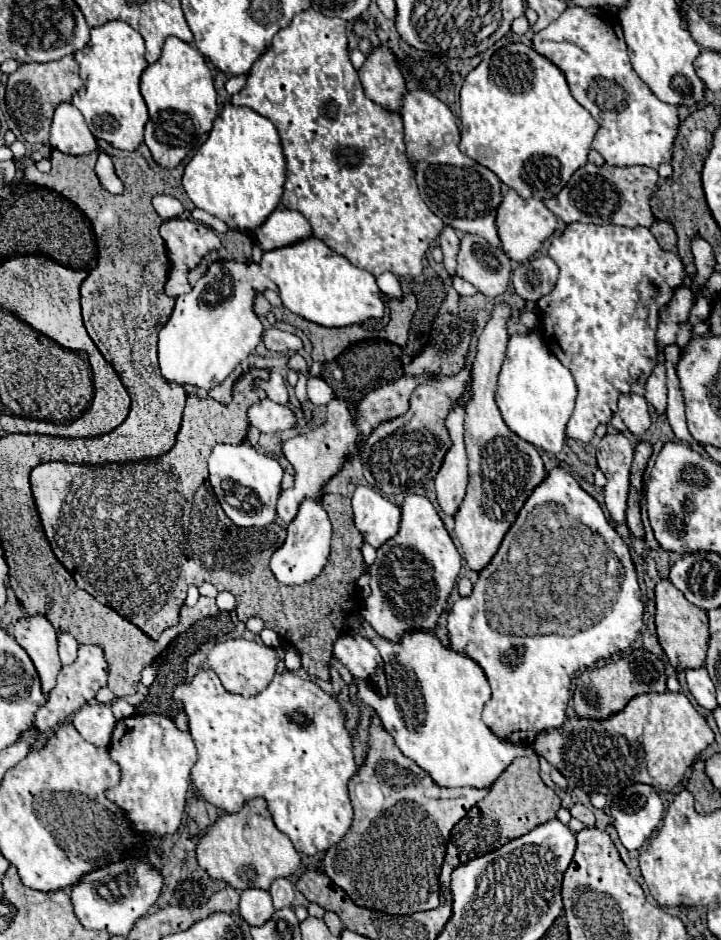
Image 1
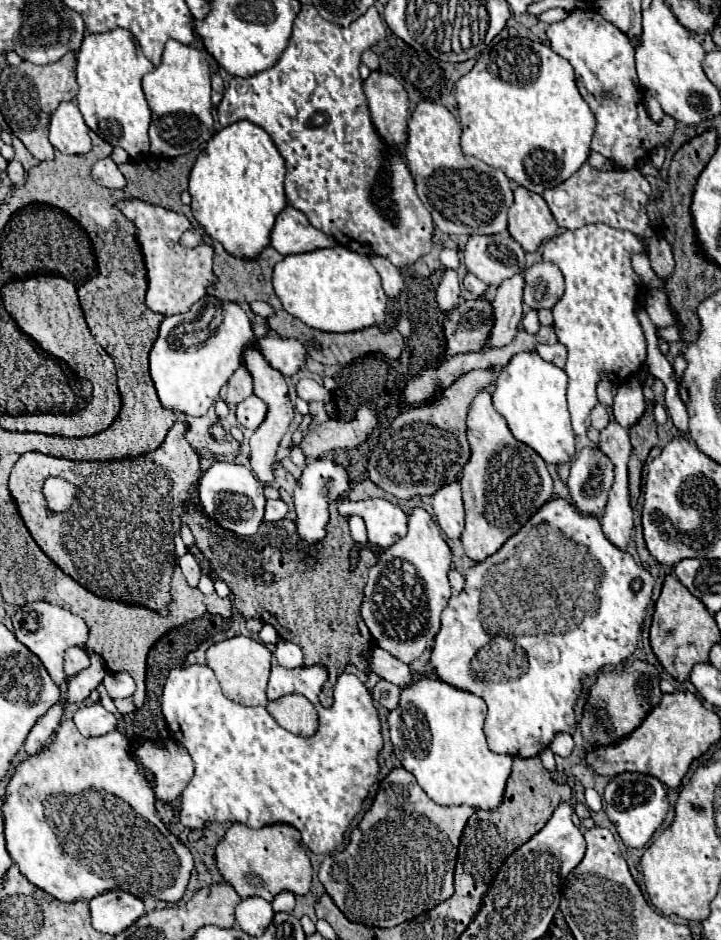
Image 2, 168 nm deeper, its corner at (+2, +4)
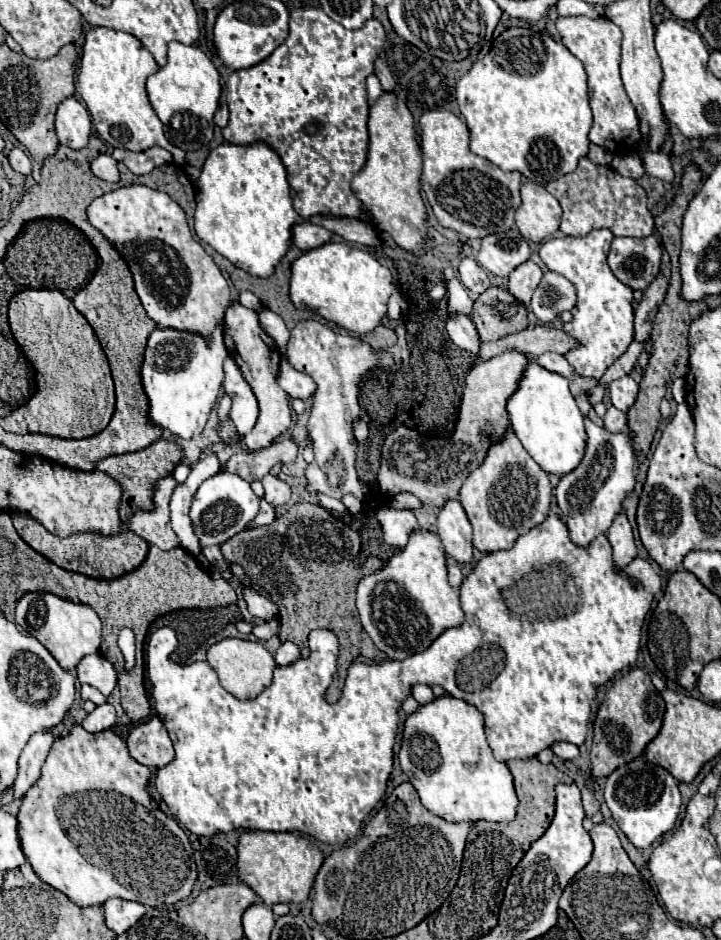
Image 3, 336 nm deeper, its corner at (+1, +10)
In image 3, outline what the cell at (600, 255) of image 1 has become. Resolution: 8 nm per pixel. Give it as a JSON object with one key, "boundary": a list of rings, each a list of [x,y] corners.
{"boundary":[[[594,229],[584,237],[552,237],[540,245],[540,259],[546,267],[562,273],[576,287],[578,299],[572,309],[572,321],[564,323],[564,333],[576,339],[578,345],[566,351],[564,357],[578,377],[600,379],[634,339],[634,297],[632,289],[616,279],[608,265],[612,241],[614,233],[610,229]]]}

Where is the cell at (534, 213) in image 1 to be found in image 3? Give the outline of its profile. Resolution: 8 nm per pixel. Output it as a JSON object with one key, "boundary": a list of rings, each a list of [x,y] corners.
{"boundary":[[[522,183],[522,205],[516,209],[516,227],[526,241],[542,243],[560,225],[560,203],[538,183]]]}

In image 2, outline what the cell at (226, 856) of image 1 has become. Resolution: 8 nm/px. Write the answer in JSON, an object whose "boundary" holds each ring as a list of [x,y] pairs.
{"boundary":[[[233,823],[215,849],[217,867],[221,875],[243,897],[263,897],[273,901],[277,893],[289,891],[293,895],[307,895],[311,889],[313,867],[301,845],[301,835],[291,825],[267,825],[263,829],[249,829]]]}

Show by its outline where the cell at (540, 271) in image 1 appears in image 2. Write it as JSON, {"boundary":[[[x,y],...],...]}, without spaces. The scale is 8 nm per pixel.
{"boundary":[[[539,261],[533,267],[525,269],[525,305],[539,309],[553,309],[557,299],[565,293],[563,275],[557,265]]]}

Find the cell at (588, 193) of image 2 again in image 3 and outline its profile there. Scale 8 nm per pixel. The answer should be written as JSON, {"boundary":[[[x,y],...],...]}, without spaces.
{"boundary":[[[582,157],[576,171],[552,181],[546,185],[546,189],[558,199],[560,207],[562,207],[562,223],[560,223],[560,231],[564,235],[572,235],[572,237],[582,237],[586,233],[590,233],[592,229],[600,229],[600,227],[608,227],[616,237],[648,237],[654,231],[654,217],[648,211],[648,197],[644,187],[638,185],[638,181],[630,179],[630,177],[622,177],[610,171],[610,175],[602,175],[600,167],[594,165],[588,157]]]}

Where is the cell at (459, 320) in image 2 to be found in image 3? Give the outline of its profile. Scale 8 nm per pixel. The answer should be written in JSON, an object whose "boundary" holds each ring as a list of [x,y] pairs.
{"boundary":[[[488,287],[472,307],[472,323],[480,341],[496,341],[504,335],[518,333],[528,327],[528,309],[516,301],[506,289]]]}

